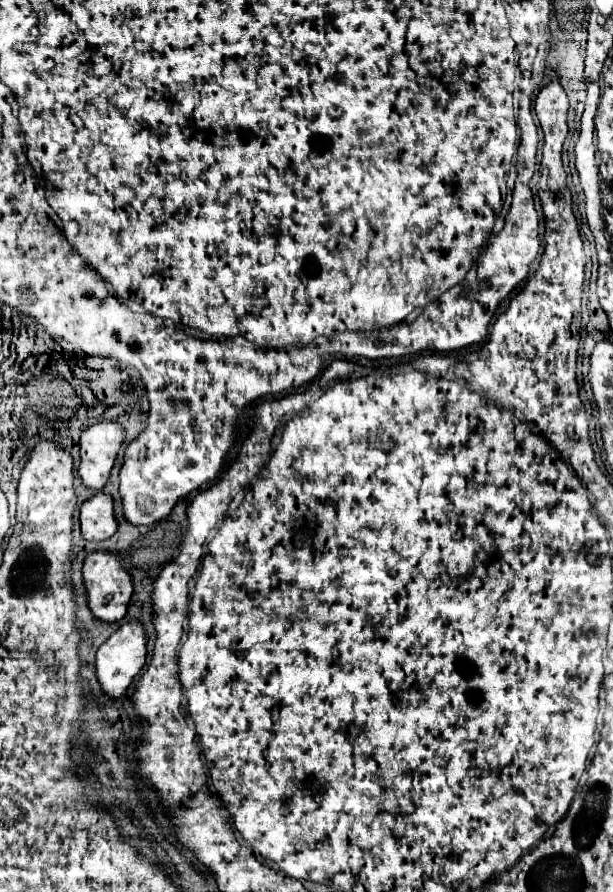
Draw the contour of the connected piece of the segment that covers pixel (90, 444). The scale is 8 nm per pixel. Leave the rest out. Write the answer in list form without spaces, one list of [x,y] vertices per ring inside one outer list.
[[[100,420],[80,436],[80,468],[78,474],[88,488],[102,490],[108,484],[110,470],[124,446],[126,430],[116,420]]]

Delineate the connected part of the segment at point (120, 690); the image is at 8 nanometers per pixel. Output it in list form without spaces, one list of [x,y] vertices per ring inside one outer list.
[[[130,620],[124,622],[100,648],[96,654],[96,676],[98,682],[102,684],[102,690],[112,696],[124,696],[130,682],[134,680],[134,676],[142,670],[146,662],[146,630],[144,624],[140,620]]]

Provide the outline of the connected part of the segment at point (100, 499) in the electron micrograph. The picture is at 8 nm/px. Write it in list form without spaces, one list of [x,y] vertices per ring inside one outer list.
[[[98,492],[86,500],[80,510],[80,526],[86,540],[100,542],[110,538],[118,528],[118,520],[114,516],[114,498],[110,494]]]

